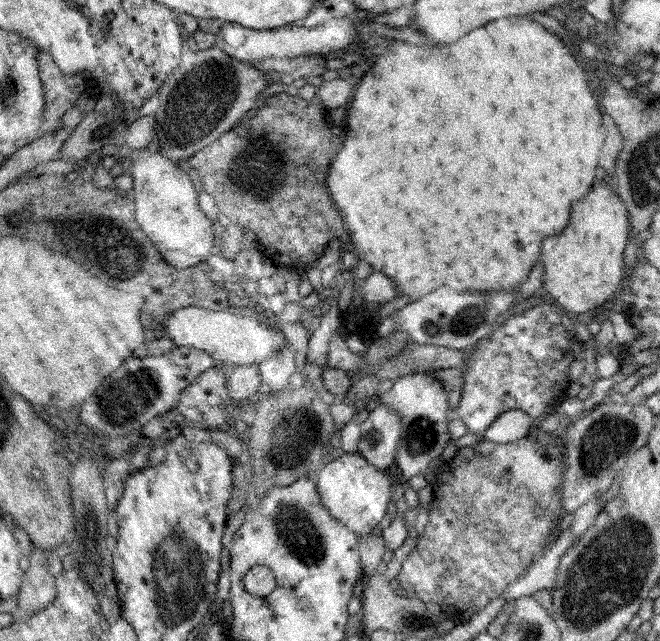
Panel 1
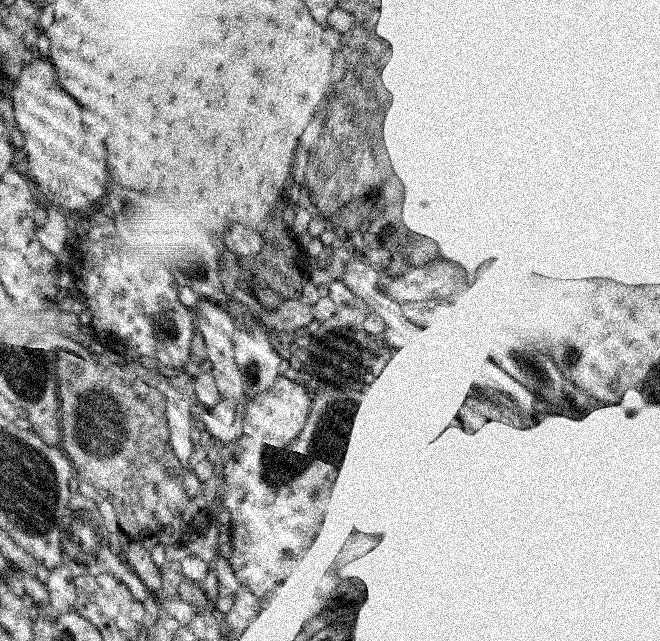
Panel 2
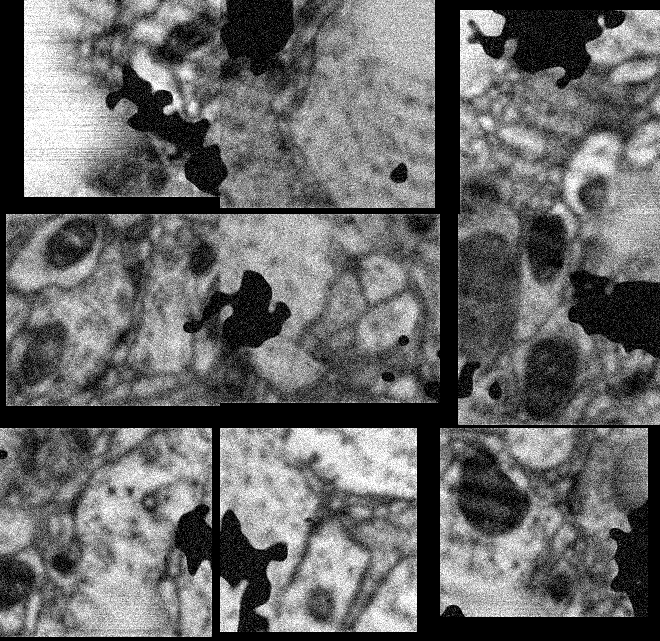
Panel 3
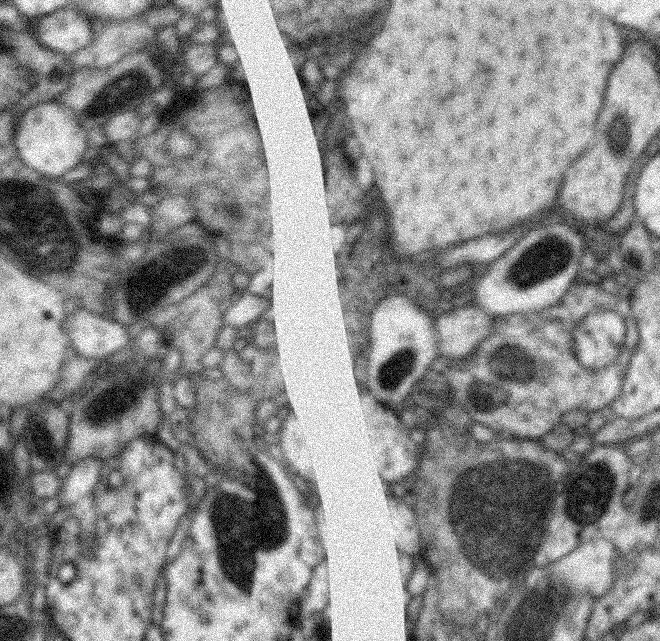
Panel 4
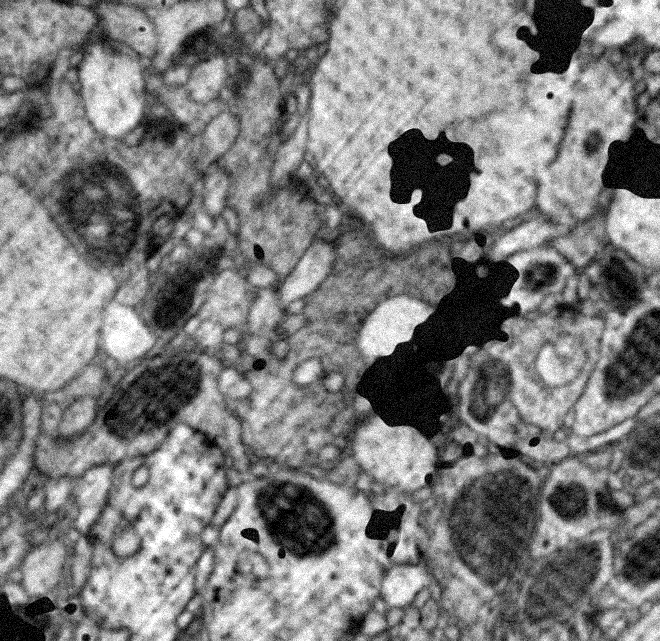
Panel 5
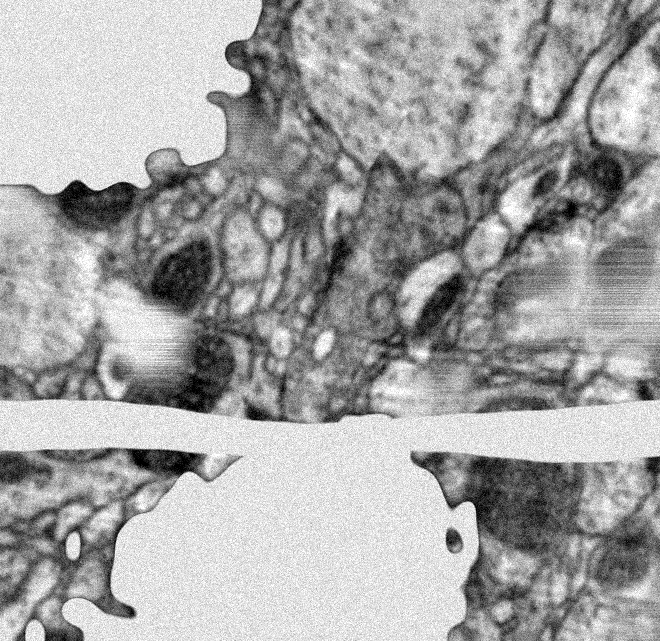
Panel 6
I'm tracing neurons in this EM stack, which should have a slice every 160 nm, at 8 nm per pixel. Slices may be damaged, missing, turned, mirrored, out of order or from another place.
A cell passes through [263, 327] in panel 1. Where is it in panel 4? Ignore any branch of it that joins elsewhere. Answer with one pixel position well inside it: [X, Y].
[93, 336]

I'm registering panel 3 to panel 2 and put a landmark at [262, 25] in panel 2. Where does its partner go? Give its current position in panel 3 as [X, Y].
[343, 93]

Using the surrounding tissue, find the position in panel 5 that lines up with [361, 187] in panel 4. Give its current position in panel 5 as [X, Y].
[319, 214]

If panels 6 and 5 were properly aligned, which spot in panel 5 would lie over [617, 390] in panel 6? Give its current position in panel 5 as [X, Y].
[574, 493]

